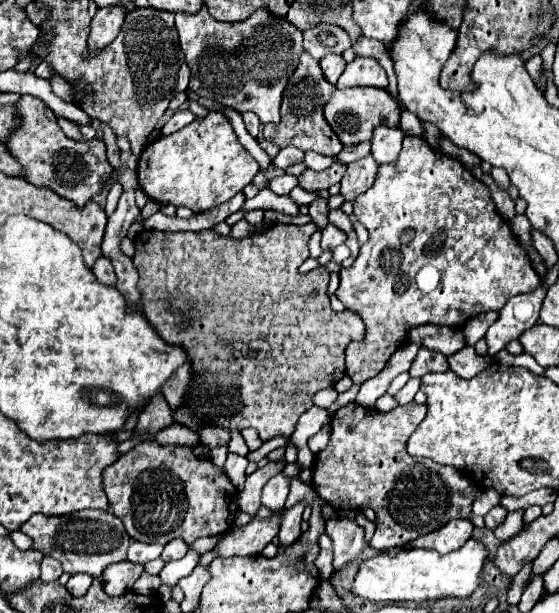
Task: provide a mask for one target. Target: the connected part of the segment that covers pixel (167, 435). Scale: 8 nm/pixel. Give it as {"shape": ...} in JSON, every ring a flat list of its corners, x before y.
{"shape":[[178,422,170,424,168,428,158,432,150,440,158,440,158,444,184,444,184,446,190,446,190,448,200,444,200,438,196,436,196,432,190,432,190,430,182,428,182,424,178,424]]}

